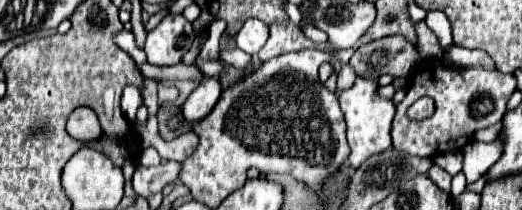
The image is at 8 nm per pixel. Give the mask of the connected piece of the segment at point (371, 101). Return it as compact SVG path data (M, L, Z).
M357 77L355 85L339 95L339 105L341 105L341 111L343 111L345 121L347 121L347 141L349 141L349 147L351 147L349 165L353 169L359 167L371 155L383 153L383 151L393 147L391 123L393 123L397 107L395 107L393 101L377 97L375 89L377 89L377 81L373 81L373 79L359 79Z

